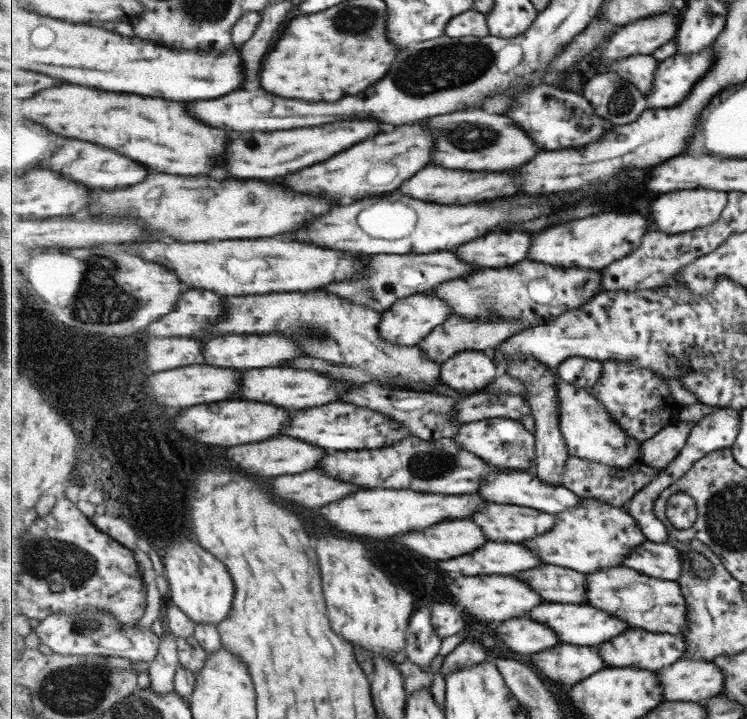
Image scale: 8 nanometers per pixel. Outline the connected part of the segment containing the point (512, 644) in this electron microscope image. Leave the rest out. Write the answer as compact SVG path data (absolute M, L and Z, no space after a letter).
M527 616L503 622L495 632L501 642L519 654L533 654L559 644L557 634L549 626Z

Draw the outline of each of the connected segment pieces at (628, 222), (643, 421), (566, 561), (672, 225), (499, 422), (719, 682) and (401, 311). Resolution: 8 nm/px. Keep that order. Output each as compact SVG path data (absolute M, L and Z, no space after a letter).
M601 214L583 220L575 220L563 226L555 226L545 230L545 234L537 234L533 238L533 250L529 250L529 258L553 264L553 266L571 266L603 270L612 262L620 261L642 245L647 233L647 220L639 214L623 216L623 214Z
M604 362L601 378L594 386L593 394L607 407L613 418L633 438L649 440L668 426L681 422L680 414L685 405L675 400L670 386L653 369L646 369L633 362Z
M583 499L577 506L556 515L557 526L551 532L523 543L543 560L544 565L565 566L580 572L598 572L601 568L623 566L629 554L649 541L637 519L626 509L601 499Z
M677 190L663 194L653 204L653 216L659 231L667 234L681 234L716 224L728 206L729 193L721 190Z
M491 418L477 422L469 422L461 425L459 432L453 437L465 450L480 456L487 460L487 462L493 462L495 466L500 466L500 468L528 472L534 471L536 468L536 435L534 435L521 421L510 418Z
M681 658L681 660L658 671L661 687L665 687L665 701L705 702L709 698L720 696L728 685L727 674L708 659Z
M432 291L417 292L414 295L397 300L396 303L386 310L380 324L380 334L384 340L401 346L418 346L428 334L433 332L436 326L443 325L451 316L450 304Z

